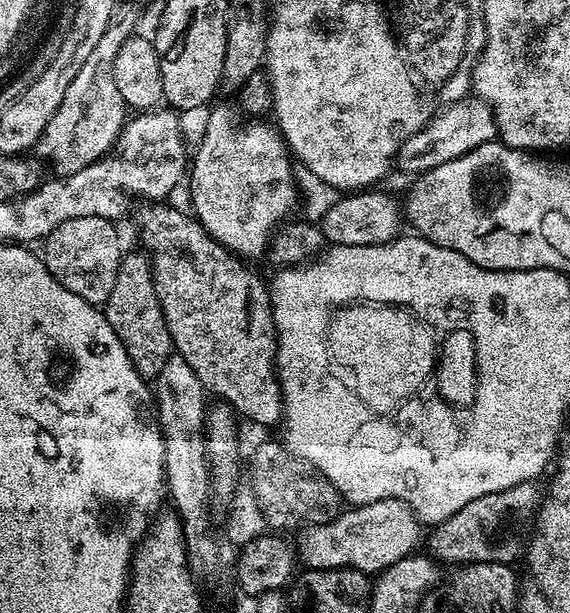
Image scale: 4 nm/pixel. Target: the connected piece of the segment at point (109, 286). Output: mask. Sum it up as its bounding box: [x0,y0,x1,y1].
[42,217,122,306]

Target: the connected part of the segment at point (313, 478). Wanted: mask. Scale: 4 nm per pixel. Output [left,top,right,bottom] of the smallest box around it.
[248,440,342,531]

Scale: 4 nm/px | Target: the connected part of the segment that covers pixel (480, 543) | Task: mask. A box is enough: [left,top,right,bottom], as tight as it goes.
[426,480,542,566]

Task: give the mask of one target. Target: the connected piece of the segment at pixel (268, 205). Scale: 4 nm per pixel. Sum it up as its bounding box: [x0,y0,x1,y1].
[190,108,298,262]

